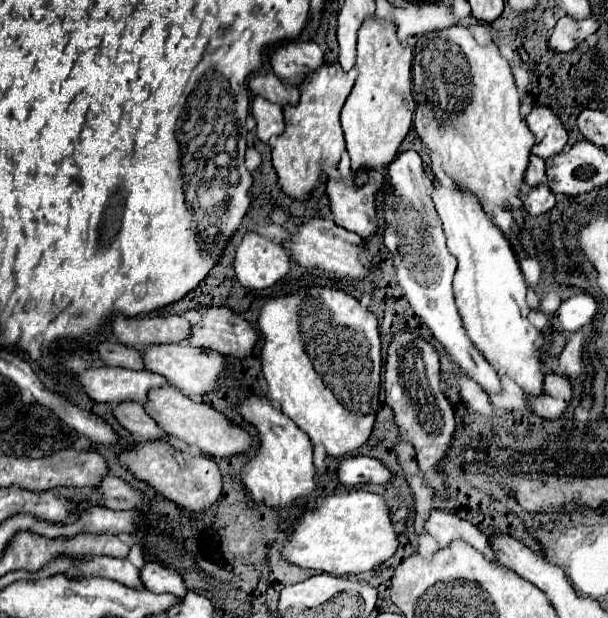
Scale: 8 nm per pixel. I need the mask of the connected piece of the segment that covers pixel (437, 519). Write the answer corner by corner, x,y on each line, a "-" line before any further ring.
433,509
429,521
425,523
425,529
431,537
437,539
441,547
451,545
453,541
465,541
479,553
489,557
489,561
497,561
497,553
493,553
493,547
489,545
489,535
485,535
477,525
459,519
459,515
455,513

